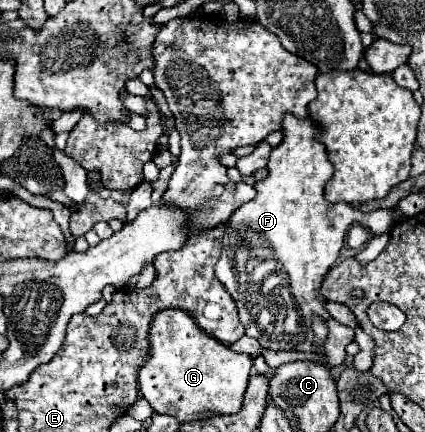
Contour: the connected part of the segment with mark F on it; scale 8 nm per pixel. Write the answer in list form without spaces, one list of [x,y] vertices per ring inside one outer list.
[[[291,113],[283,115],[283,141],[273,147],[271,157],[269,157],[269,177],[263,181],[255,183],[257,197],[241,209],[237,209],[225,229],[223,237],[223,255],[217,261],[215,275],[223,285],[229,289],[231,297],[235,299],[239,307],[239,319],[245,325],[245,333],[255,337],[265,349],[271,351],[317,351],[313,347],[313,333],[311,333],[311,315],[317,313],[327,319],[329,327],[329,337],[323,347],[319,347],[317,353],[325,353],[329,357],[329,367],[341,365],[345,361],[345,347],[353,341],[353,329],[347,325],[341,325],[335,319],[329,319],[329,313],[323,307],[323,295],[319,293],[319,285],[325,277],[325,273],[331,269],[331,265],[337,261],[337,255],[341,251],[341,245],[345,241],[345,235],[353,223],[365,225],[371,233],[381,235],[389,233],[391,229],[391,211],[371,211],[363,213],[347,203],[327,203],[323,197],[323,187],[325,181],[333,175],[333,165],[327,159],[325,145],[317,139],[317,129],[315,121],[307,117],[295,117]]]

